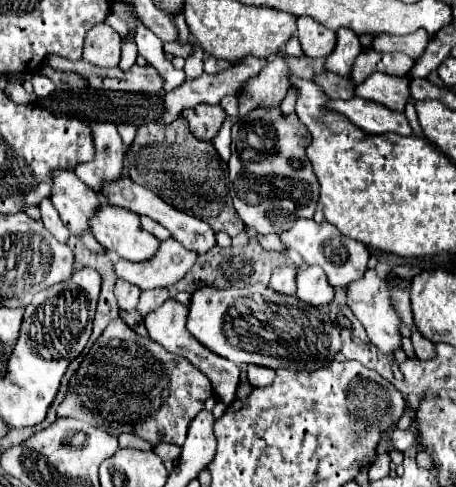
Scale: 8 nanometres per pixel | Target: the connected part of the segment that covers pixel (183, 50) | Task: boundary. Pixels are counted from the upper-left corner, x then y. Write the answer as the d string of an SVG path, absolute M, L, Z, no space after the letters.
M163 43L163 49L165 49L165 53L171 53L175 57L183 57L183 59L189 59L193 53L193 49L189 45L179 45L179 43L175 43L175 45Z

